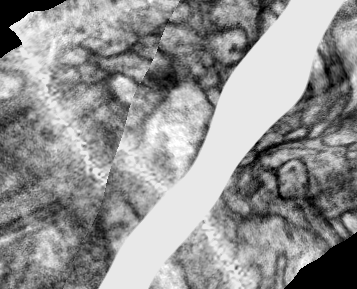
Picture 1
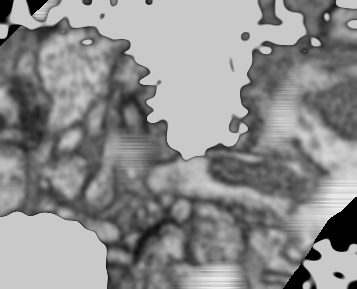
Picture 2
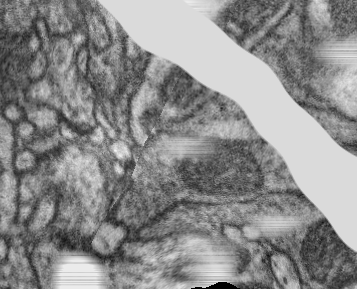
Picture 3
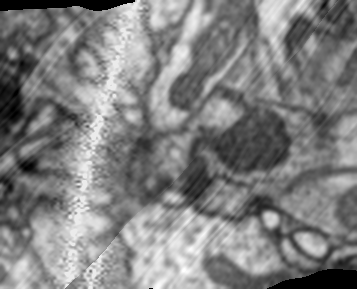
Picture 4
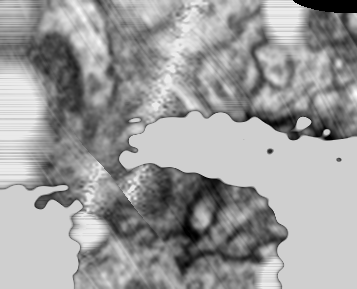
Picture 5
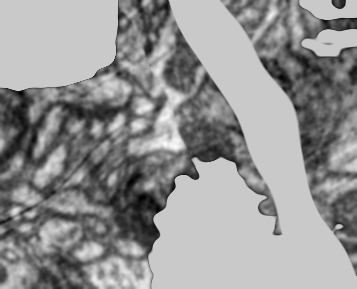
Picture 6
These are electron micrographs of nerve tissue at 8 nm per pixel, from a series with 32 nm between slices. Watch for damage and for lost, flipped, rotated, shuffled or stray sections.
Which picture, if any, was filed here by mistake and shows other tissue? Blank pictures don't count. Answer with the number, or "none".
none

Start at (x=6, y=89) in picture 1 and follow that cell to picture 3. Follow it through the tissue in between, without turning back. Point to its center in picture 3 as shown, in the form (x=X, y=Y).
(x=284, y=269)

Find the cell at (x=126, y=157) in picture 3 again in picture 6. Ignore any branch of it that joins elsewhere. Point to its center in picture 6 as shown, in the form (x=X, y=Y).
(x=138, y=125)

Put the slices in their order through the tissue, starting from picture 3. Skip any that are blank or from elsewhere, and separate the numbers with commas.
3, 4, 6, 2, 5, 1

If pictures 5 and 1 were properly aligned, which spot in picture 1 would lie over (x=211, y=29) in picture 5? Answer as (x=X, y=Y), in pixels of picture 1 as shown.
(x=272, y=237)

